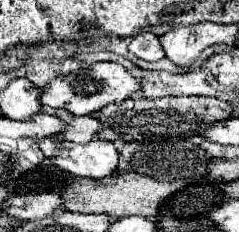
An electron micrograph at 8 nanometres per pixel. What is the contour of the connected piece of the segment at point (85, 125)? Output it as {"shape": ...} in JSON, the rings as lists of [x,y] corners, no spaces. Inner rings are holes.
{"shape":[[[56,110],[56,116],[62,118],[62,122],[66,122],[66,130],[62,130],[60,136],[76,144],[86,144],[94,140],[94,134],[102,128],[102,124],[92,116],[74,116],[66,110]]]}

